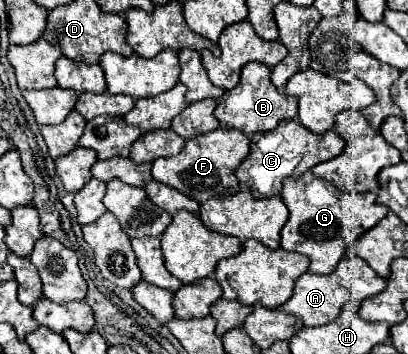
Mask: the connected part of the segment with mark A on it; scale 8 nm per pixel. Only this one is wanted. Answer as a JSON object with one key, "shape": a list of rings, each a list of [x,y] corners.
{"shape":[[[348,247],[346,255],[338,263],[338,267],[328,275],[312,275],[304,273],[296,279],[294,295],[288,303],[284,303],[284,311],[300,317],[306,327],[318,327],[334,321],[340,313],[340,309],[348,301],[364,301],[372,295],[378,295],[386,287],[386,279],[382,279],[366,261],[362,261],[352,247]]]}

